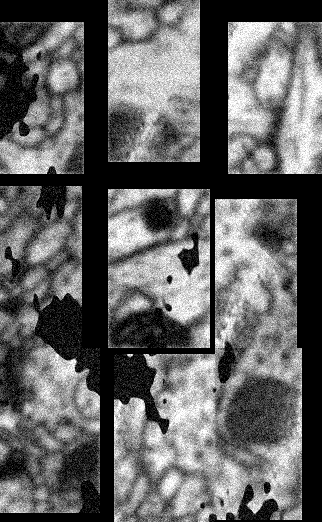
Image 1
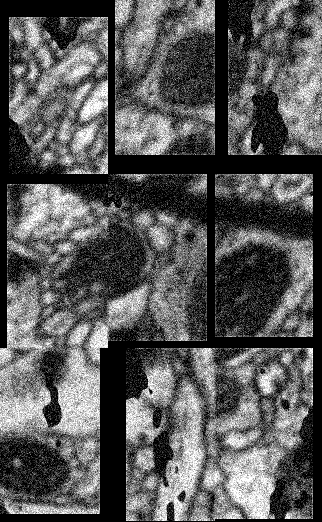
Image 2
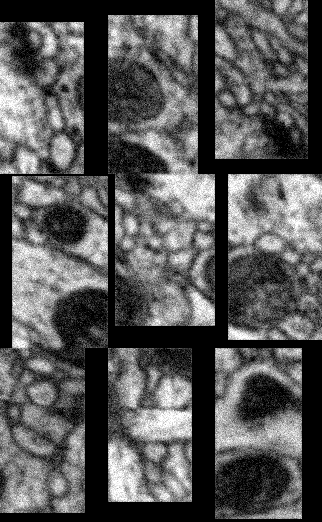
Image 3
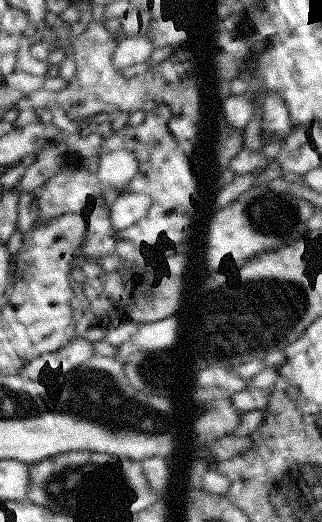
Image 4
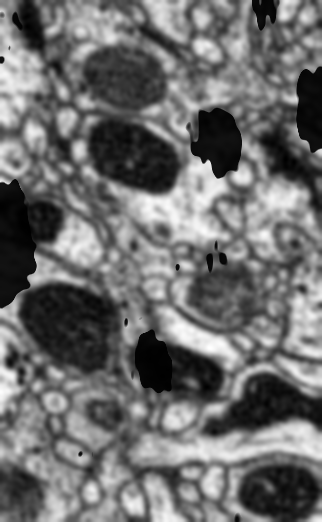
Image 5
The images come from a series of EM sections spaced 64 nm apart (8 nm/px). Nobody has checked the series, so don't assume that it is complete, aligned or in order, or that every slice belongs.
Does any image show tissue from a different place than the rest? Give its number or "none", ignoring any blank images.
none

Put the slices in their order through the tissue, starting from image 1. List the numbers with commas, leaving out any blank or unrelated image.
1, 2, 3, 5, 4

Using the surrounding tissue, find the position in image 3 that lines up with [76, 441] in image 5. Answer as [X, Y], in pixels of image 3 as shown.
[38, 429]

